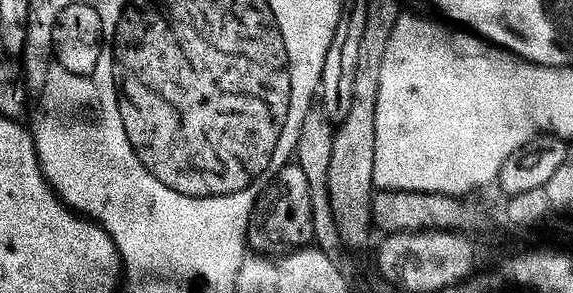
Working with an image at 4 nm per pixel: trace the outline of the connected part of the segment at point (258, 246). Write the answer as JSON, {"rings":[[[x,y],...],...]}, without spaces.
{"rings":[[[289,162],[274,172],[253,206],[247,227],[247,248],[255,254],[276,257],[285,252],[294,252],[296,248],[308,247],[314,234],[309,178],[305,178],[305,170],[301,170],[299,163]]]}

